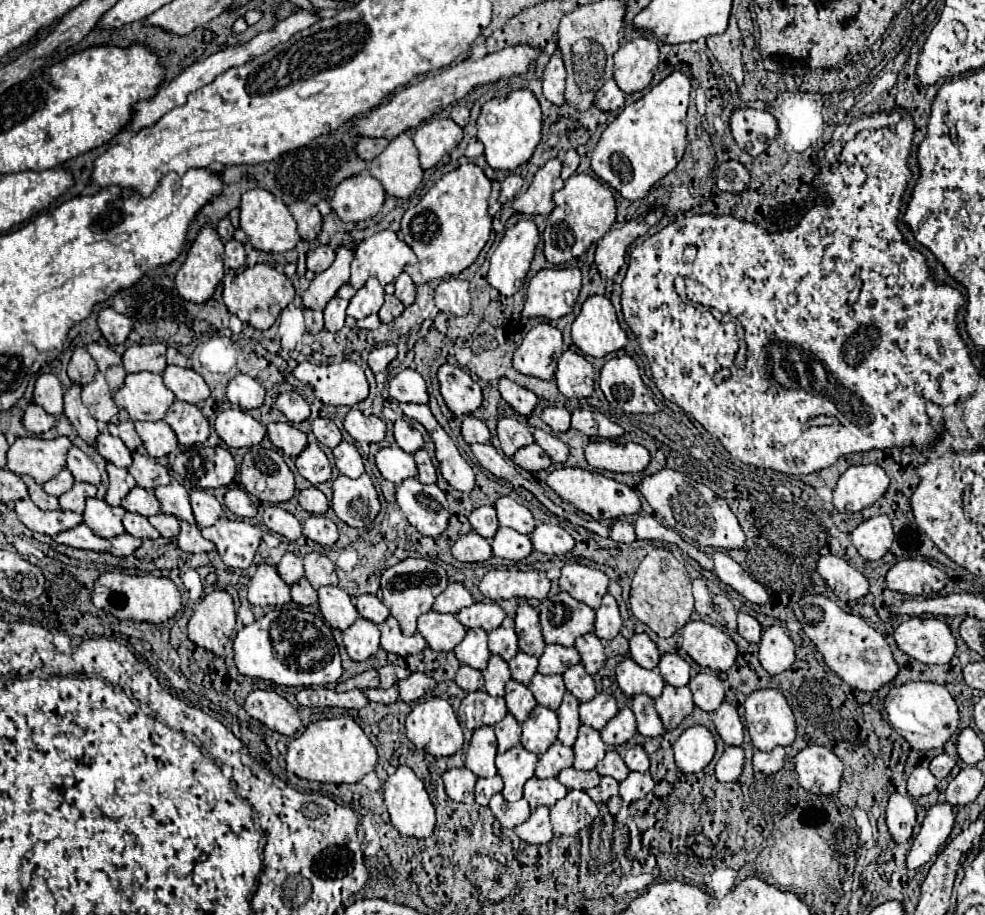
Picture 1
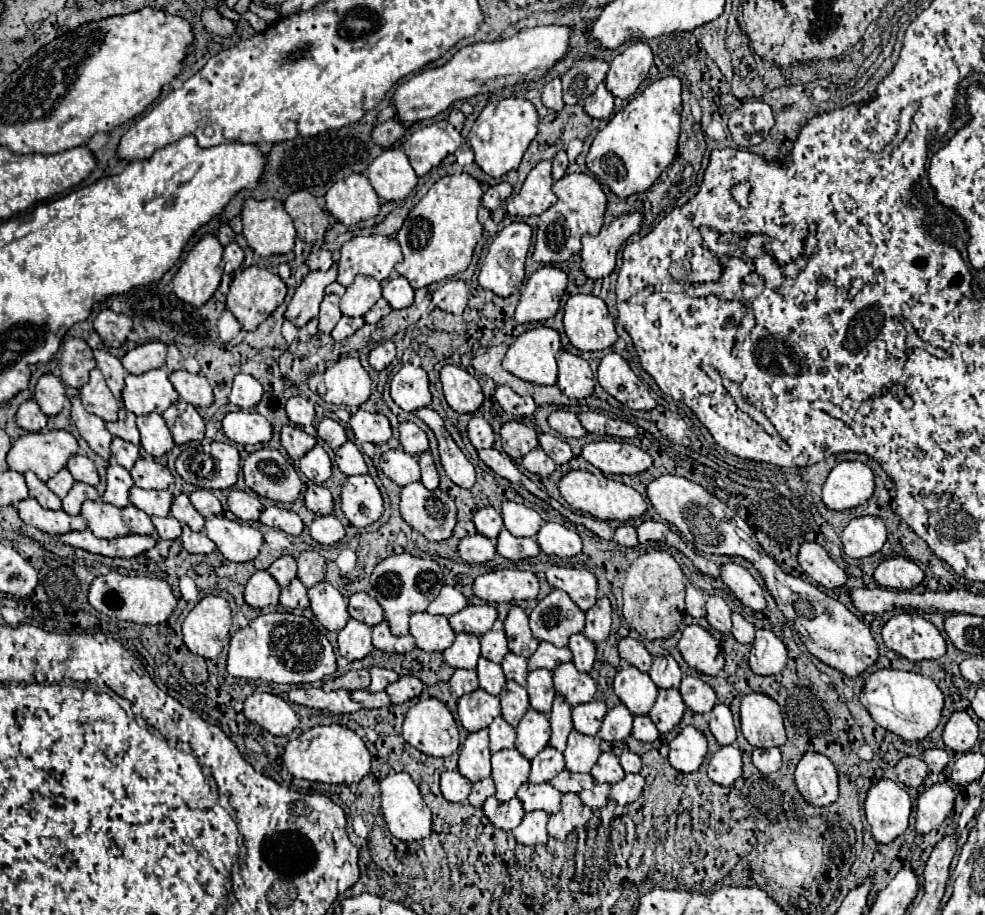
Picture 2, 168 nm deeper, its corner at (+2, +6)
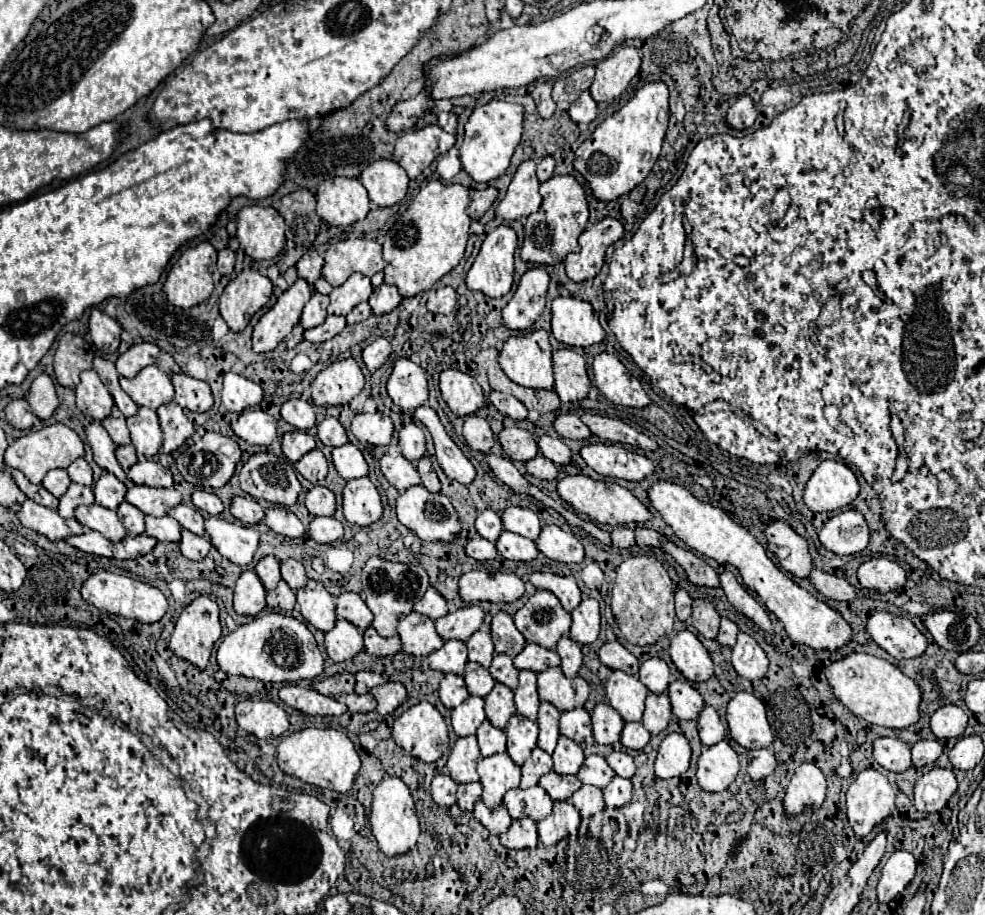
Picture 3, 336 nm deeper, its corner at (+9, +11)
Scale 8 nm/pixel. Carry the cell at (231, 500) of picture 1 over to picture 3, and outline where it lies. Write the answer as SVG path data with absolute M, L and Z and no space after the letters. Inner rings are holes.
M233 497L231 515L245 525L255 525L263 521L263 507L253 497Z

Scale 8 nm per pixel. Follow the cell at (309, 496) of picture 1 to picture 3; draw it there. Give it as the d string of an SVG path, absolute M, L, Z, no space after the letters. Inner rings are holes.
M315 485L305 493L305 507L311 515L333 515L337 509L335 495L327 487Z

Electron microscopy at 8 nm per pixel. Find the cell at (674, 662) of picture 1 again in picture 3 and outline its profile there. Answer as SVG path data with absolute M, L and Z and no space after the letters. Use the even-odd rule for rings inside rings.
M651 657L641 663L639 679L649 691L663 693L669 685L669 665L661 657Z

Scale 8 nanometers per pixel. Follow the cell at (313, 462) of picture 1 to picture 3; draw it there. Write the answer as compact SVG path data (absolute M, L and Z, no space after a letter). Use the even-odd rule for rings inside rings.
M313 449L295 463L295 469L311 483L321 483L327 475L327 459L321 449Z

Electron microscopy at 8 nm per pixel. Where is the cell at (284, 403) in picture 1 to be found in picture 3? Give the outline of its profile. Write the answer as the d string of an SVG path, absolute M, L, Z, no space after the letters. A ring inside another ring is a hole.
M289 399L281 407L281 417L297 429L309 429L315 425L315 411L303 399Z

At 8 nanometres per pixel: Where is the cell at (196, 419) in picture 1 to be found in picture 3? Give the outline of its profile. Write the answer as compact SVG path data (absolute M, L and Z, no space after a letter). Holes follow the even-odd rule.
M175 401L161 405L157 409L157 415L159 415L159 423L163 429L163 437L165 437L163 439L165 453L171 453L173 449L177 449L195 433L193 423L187 419L185 411Z

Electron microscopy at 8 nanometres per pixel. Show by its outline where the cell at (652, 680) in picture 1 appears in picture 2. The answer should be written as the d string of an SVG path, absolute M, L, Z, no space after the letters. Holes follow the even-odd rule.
M626 666L616 672L614 694L634 716L640 716L640 714L644 716L650 712L652 704L656 702L658 688L648 674L640 672L638 668Z

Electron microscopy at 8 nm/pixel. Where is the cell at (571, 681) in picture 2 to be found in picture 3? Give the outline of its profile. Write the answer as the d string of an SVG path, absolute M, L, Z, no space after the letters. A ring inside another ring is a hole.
M549 667L537 675L539 699L553 703L559 711L583 707L589 697L589 683L583 677L565 677L561 667Z

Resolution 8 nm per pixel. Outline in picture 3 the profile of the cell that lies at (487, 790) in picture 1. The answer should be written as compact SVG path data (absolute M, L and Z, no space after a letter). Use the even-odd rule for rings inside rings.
M479 781L477 783L463 783L457 789L457 805L463 811L469 811L469 809L473 811L473 805L481 797L481 793L483 793L483 787L481 787Z

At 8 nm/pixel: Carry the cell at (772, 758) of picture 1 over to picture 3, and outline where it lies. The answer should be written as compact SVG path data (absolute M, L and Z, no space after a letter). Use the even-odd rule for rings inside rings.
M765 747L763 749L751 749L751 751L747 751L747 759L749 759L747 773L751 775L753 781L771 775L775 765L777 765L777 761L773 757L773 751L765 749Z

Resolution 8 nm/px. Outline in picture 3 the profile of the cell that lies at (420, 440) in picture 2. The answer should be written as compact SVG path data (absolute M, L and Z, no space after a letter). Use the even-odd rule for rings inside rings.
M405 423L399 431L399 447L403 457L419 461L425 455L425 435L415 423Z

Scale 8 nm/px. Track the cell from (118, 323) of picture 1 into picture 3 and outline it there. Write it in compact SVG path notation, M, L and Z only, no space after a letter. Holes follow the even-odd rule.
M93 309L89 317L89 335L93 339L93 345L101 353L113 353L119 347L119 335L121 335L121 325L103 313L101 309Z

